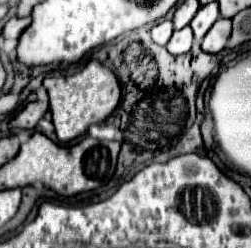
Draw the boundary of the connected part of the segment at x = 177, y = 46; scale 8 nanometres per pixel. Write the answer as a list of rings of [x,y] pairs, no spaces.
[[[184,26],[182,30],[174,30],[174,34],[172,34],[170,42],[166,44],[166,48],[168,48],[170,54],[178,56],[178,54],[184,54],[184,52],[188,52],[192,48],[192,40],[194,38],[192,38],[190,26]]]

